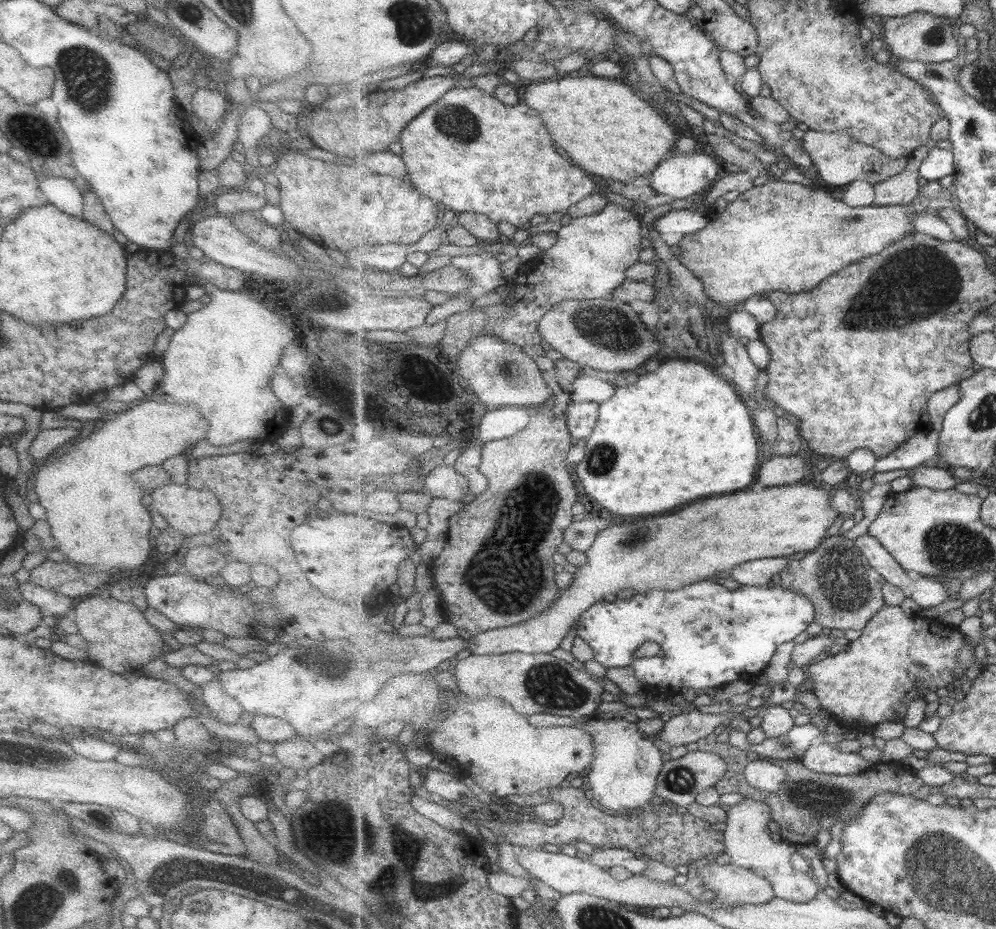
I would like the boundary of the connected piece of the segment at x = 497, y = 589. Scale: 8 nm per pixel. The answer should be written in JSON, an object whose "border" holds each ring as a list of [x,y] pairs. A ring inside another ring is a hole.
{"border":[[[544,406],[532,410],[531,420],[527,428],[521,430],[519,434],[515,434],[515,436],[511,436],[511,438],[502,438],[501,440],[486,442],[485,446],[482,447],[481,462],[478,469],[488,478],[487,490],[479,494],[479,496],[476,496],[476,498],[466,506],[465,510],[462,510],[459,514],[455,514],[455,516],[450,518],[449,541],[443,553],[439,558],[434,560],[435,568],[433,568],[433,570],[435,570],[435,583],[433,584],[433,588],[435,588],[435,591],[437,591],[441,597],[446,621],[454,625],[465,640],[469,640],[479,633],[502,627],[517,626],[517,624],[523,624],[523,622],[527,622],[527,620],[531,620],[531,618],[537,618],[537,616],[541,616],[543,612],[551,610],[551,606],[562,596],[561,589],[557,588],[557,584],[555,584],[557,564],[553,562],[552,558],[555,556],[555,553],[557,553],[557,548],[563,544],[566,530],[573,524],[573,506],[575,506],[578,500],[577,498],[579,498],[579,494],[577,494],[577,490],[575,490],[575,484],[573,484],[573,480],[571,480],[571,476],[569,476],[569,470],[567,470],[567,454],[569,454],[569,450],[571,450],[571,446],[575,441],[566,418],[563,415],[556,415],[553,409],[545,409]],[[515,492],[521,492],[521,494],[519,494],[517,498],[513,498]]]}

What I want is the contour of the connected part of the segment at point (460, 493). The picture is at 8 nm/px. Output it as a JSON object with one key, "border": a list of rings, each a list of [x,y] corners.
{"border":[[[439,466],[426,478],[426,485],[434,498],[463,500],[471,493],[470,480],[455,472],[451,466]]]}

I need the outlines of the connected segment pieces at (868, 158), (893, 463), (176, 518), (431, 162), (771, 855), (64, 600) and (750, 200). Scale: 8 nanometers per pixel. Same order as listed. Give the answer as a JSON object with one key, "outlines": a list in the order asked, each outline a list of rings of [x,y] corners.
{"outlines":[[[[809,129],[804,134],[803,142],[803,148],[812,159],[817,169],[817,174],[825,183],[835,187],[840,186],[844,189],[856,180],[866,180],[876,185],[901,174],[907,168],[907,156],[891,160],[881,150],[853,141],[853,137],[849,135],[816,132]]],[[[930,430],[921,432],[902,444],[895,452],[885,458],[879,458],[875,472],[891,472],[891,470],[911,470],[921,467],[928,460],[938,455],[940,432]]],[[[168,484],[152,489],[152,506],[162,516],[169,527],[182,535],[193,536],[201,533],[214,533],[217,519],[221,516],[221,505],[218,498],[208,490],[197,490],[185,485]]],[[[457,86],[449,90],[445,97],[407,125],[401,144],[412,184],[425,196],[459,214],[478,213],[497,224],[509,222],[515,227],[524,228],[538,215],[568,212],[571,206],[592,195],[593,190],[602,183],[597,178],[591,180],[587,172],[557,152],[557,146],[540,112],[527,104],[507,106],[493,95],[475,87]]],[[[744,798],[727,808],[728,818],[725,820],[725,853],[730,857],[730,863],[751,869],[763,875],[774,886],[777,898],[806,903],[813,900],[822,890],[816,880],[804,872],[799,872],[792,864],[791,859],[796,851],[797,844],[782,840],[775,842],[769,830],[771,824],[771,807],[755,799]]],[[[29,581],[18,584],[17,591],[27,602],[34,604],[41,611],[47,611],[57,619],[71,615],[71,604],[73,604],[71,597],[59,595],[47,588],[39,588]]],[[[768,181],[767,183],[752,187],[746,190],[744,193],[738,195],[738,197],[728,204],[725,211],[718,211],[718,217],[709,221],[703,230],[693,234],[687,234],[682,237],[676,244],[682,250],[680,254],[680,261],[704,284],[705,294],[711,299],[711,307],[721,306],[723,308],[734,308],[734,310],[742,307],[746,300],[753,297],[758,297],[760,294],[764,294],[764,298],[771,292],[780,290],[781,292],[799,294],[810,290],[813,290],[816,286],[819,286],[826,278],[829,278],[832,274],[838,273],[841,269],[851,266],[855,261],[862,258],[871,256],[872,254],[879,254],[884,248],[892,245],[894,242],[901,240],[903,237],[915,233],[911,229],[911,215],[914,215],[916,209],[914,206],[902,206],[894,205],[887,207],[862,207],[854,208],[848,206],[842,200],[835,200],[829,192],[825,192],[816,186],[805,186],[799,183],[791,183],[785,181]]]]}

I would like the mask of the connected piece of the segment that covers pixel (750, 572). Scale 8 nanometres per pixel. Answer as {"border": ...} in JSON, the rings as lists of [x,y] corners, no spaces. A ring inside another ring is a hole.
{"border":[[[763,558],[753,562],[745,562],[733,570],[733,578],[741,586],[767,587],[775,574],[781,575],[789,567],[789,558]]]}

